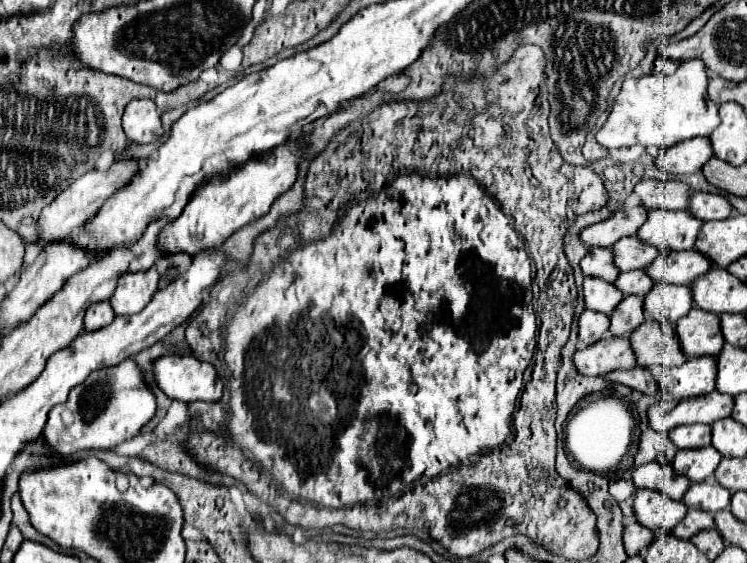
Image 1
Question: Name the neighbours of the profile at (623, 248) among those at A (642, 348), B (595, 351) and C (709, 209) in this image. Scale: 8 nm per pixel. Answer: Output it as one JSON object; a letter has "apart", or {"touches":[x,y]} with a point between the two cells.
{"A":"apart","B":"apart","C":"apart"}

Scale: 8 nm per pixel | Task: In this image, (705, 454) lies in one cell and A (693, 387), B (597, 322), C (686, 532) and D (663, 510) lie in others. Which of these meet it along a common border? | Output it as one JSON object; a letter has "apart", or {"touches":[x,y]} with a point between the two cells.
{"A":"apart","B":"apart","C":"apart","D":"apart"}

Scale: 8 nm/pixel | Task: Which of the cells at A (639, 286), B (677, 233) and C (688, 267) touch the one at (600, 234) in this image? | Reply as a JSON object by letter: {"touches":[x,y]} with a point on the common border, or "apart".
{"A":"apart","B":{"touches":[642,223]},"C":"apart"}

